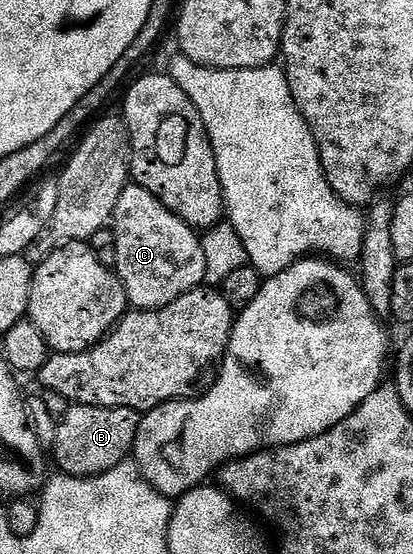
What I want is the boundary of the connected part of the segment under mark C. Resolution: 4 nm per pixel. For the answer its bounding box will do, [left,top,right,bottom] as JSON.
[111,183,207,309]

